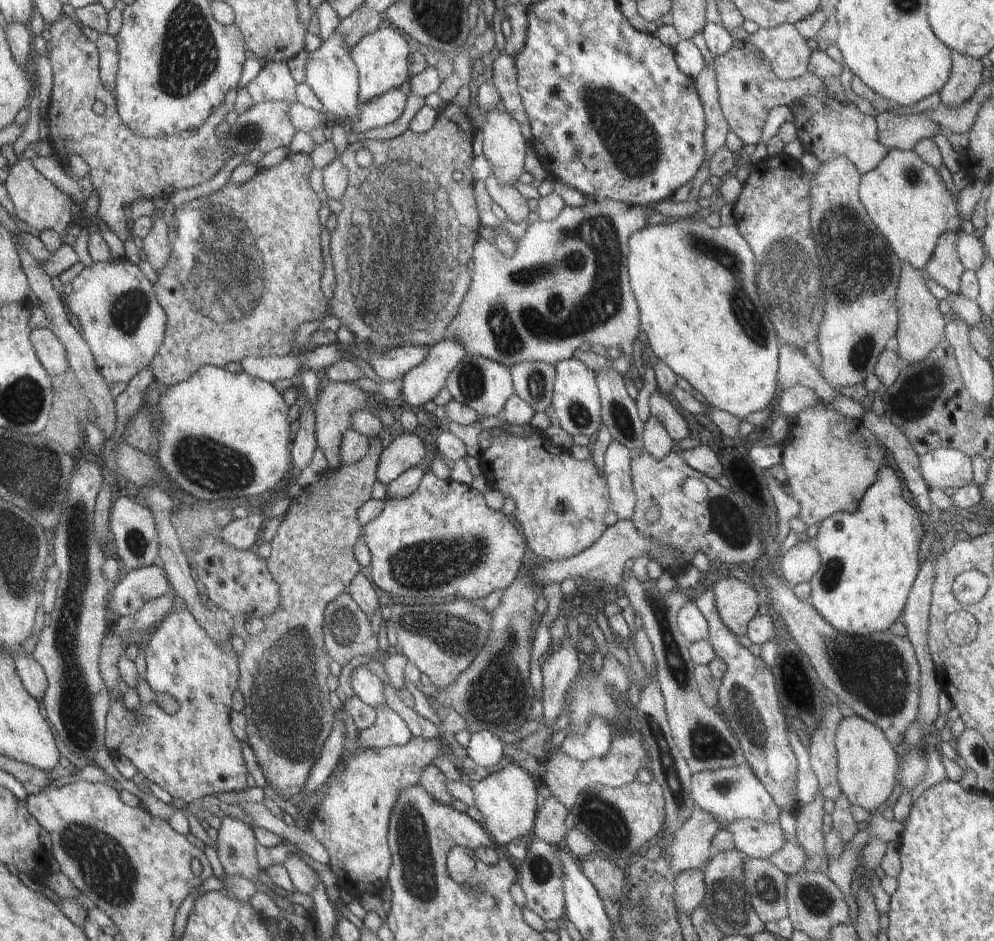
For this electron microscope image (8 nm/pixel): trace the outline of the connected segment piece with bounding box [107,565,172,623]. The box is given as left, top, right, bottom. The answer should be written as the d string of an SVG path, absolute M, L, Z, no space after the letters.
M158 565L123 573L109 591L107 602L109 622L122 616L136 614L143 604L164 596L171 588L165 570Z

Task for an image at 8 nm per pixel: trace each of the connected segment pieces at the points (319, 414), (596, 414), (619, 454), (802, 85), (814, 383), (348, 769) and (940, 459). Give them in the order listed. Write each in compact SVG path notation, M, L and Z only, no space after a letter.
M329 381L324 387L324 391L318 396L318 408L315 414L315 436L317 443L328 462L328 470L338 470L343 464L340 456L340 445L343 443L344 433L352 429L353 413L366 411L372 413L377 419L381 420L383 426L390 427L394 423L394 418L388 412L386 406L380 407L374 399L376 394L362 391L359 384L354 383L333 383Z
M572 357L555 364L555 381L553 384L553 399L551 406L554 408L554 421L560 425L570 436L586 434L592 438L602 423L600 393L596 375L593 370Z
M613 440L605 452L605 465L603 476L607 480L609 497L612 510L618 515L618 520L630 520L635 511L636 497L631 477L630 449L622 446L617 440Z
M733 39L732 46L726 54L714 57L713 68L717 78L719 103L729 130L734 131L744 145L757 145L761 142L762 128L772 108L790 107L792 102L804 95L815 95L826 89L822 79L810 71L787 81L778 78L769 60L757 50L757 46L742 39Z
M779 345L777 382L779 391L795 384L808 386L815 390L826 404L831 403L840 394L831 384L828 384L809 357L793 345Z
M342 709L335 710L341 716L345 726L345 751L344 755L332 776L327 780L328 792L320 808L313 810L307 816L310 830L313 835L324 845L329 854L329 867L337 877L337 886L350 895L358 898L366 894L380 895L387 885L387 878L392 866L391 850L387 841L389 818L392 814L398 795L408 786L418 785L424 768L432 763L432 759L443 749L440 738L431 740L412 737L401 747L382 747L379 749L366 749L359 744L359 730L352 717Z
M935 448L919 456L921 473L930 489L960 488L973 483L971 458L951 448Z

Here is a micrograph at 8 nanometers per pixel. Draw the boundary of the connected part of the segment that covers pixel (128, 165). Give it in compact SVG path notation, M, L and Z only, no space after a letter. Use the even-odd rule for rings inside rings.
M65 14L48 29L52 34L48 43L48 57L53 70L53 92L49 98L47 115L44 116L50 130L47 141L53 155L62 160L66 168L69 167L70 155L78 155L86 162L93 190L98 192L100 200L96 222L104 222L122 242L126 242L132 235L124 216L125 206L130 205L131 208L132 202L138 198L167 200L182 188L208 182L220 172L220 168L226 166L229 157L216 129L226 120L226 114L235 110L237 89L230 89L226 93L221 107L190 137L172 135L148 139L130 130L122 122L115 96L103 85L99 75L98 49L84 34L85 29L79 28ZM96 100L102 100L107 106L103 115L98 115L92 109ZM202 147L209 150L208 158L199 154Z

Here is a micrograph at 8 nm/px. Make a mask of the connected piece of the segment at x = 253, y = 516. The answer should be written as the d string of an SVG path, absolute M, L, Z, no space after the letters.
M258 510L250 512L243 519L234 519L222 530L220 538L238 550L250 550L256 542L260 542L258 532L264 524L264 515Z

